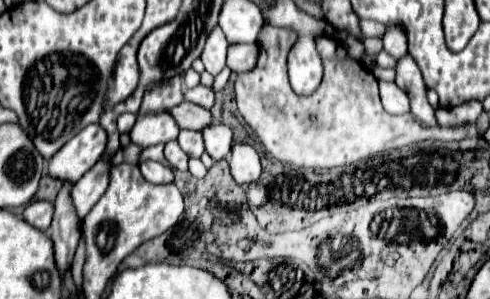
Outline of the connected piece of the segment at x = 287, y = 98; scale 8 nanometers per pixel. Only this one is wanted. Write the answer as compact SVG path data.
M270 25L262 27L262 33L258 35L258 61L254 69L246 73L238 73L234 81L234 91L236 91L236 103L238 111L244 117L244 121L252 127L256 137L262 141L264 149L268 153L282 161L290 163L296 167L338 167L338 165L350 165L354 161L362 161L368 157L374 157L376 153L388 151L388 149L398 149L404 145L412 145L424 139L438 139L438 141L462 141L472 135L472 127L460 127L460 129L446 129L446 127L422 127L410 113L406 115L390 115L382 109L380 97L378 97L378 83L374 75L358 61L350 59L346 53L346 47L340 41L334 41L330 37L320 37L318 39L318 53L322 57L324 65L324 77L320 87L310 95L302 97L296 95L288 83L288 73L286 73L286 57L292 47L292 35L296 35L290 29L276 29Z

